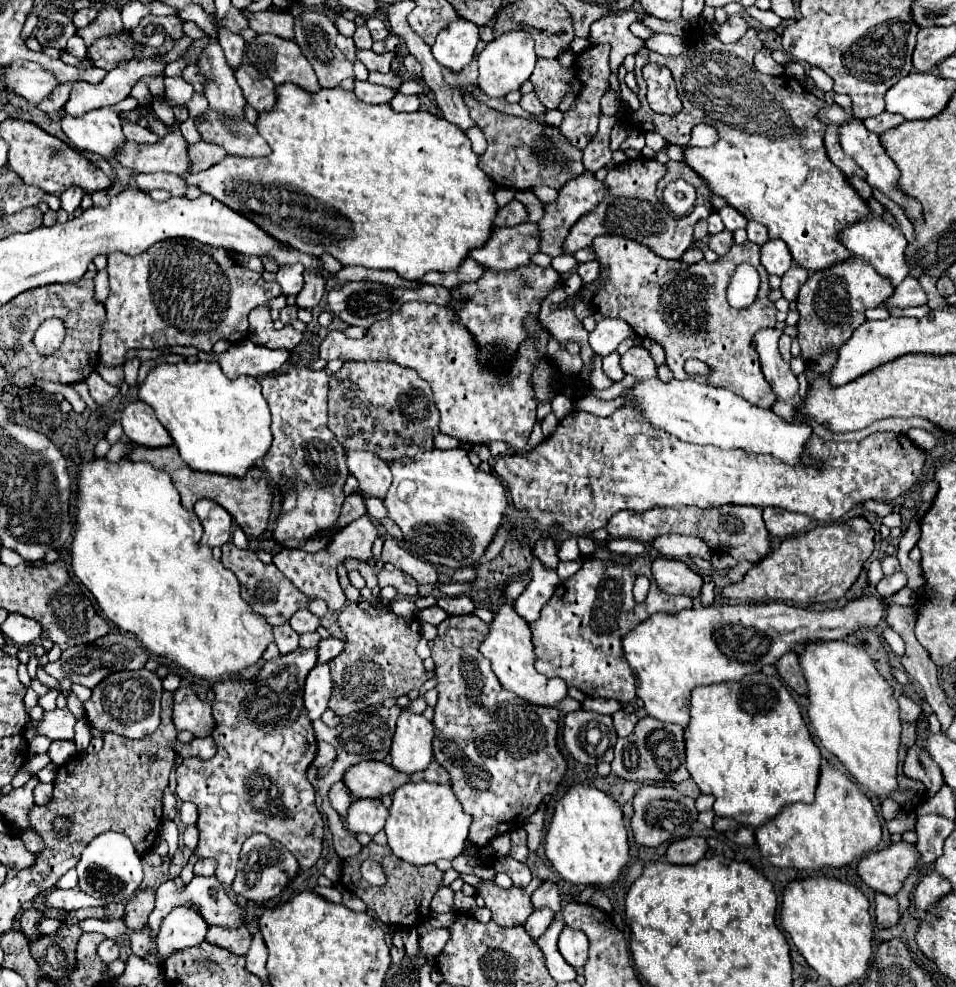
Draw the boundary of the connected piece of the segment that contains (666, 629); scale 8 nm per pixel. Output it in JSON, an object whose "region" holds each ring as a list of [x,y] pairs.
{"region":[[[905,586],[893,598],[887,598],[887,600],[877,598],[877,596],[867,596],[867,598],[863,596],[843,608],[833,608],[825,612],[809,612],[809,610],[787,606],[781,602],[701,606],[701,608],[687,608],[677,614],[657,612],[621,638],[621,650],[637,678],[637,698],[645,702],[647,714],[663,722],[685,726],[685,722],[689,722],[689,690],[693,690],[695,686],[709,686],[709,684],[719,684],[727,680],[739,680],[745,674],[759,672],[763,666],[777,662],[777,658],[789,652],[793,644],[803,644],[809,640],[843,640],[845,636],[855,634],[863,628],[875,628],[883,620],[887,604],[913,606],[915,592]]]}

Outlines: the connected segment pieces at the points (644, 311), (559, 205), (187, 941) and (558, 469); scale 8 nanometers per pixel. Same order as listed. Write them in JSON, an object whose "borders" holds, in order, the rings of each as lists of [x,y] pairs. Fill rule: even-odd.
{"borders":[[[[597,236],[591,242],[591,250],[595,252],[595,260],[601,266],[601,278],[605,280],[603,286],[599,286],[599,290],[593,296],[593,306],[595,310],[599,310],[603,316],[607,318],[621,318],[625,320],[639,338],[653,338],[655,342],[661,342],[665,346],[665,354],[667,354],[667,366],[673,372],[673,376],[677,380],[687,380],[687,372],[683,368],[685,360],[695,358],[701,360],[709,366],[709,374],[705,376],[689,376],[697,382],[705,382],[711,386],[719,386],[719,388],[727,388],[731,392],[735,392],[737,396],[745,398],[747,402],[751,402],[753,406],[759,408],[771,408],[777,400],[777,396],[773,394],[769,382],[765,380],[765,376],[761,374],[761,366],[759,366],[759,358],[757,352],[753,350],[753,334],[761,328],[773,328],[777,324],[775,314],[777,308],[775,304],[767,298],[769,292],[769,280],[767,280],[767,270],[761,266],[759,262],[759,246],[753,242],[745,242],[741,246],[733,244],[729,254],[717,258],[715,262],[697,262],[697,264],[685,264],[681,260],[665,260],[665,258],[657,258],[651,250],[645,250],[645,246],[641,246],[639,242],[621,238],[621,236]],[[741,262],[749,262],[755,266],[755,270],[761,276],[761,284],[759,284],[759,296],[757,300],[749,306],[749,308],[731,308],[725,300],[725,290],[729,284],[729,278],[733,274],[733,270],[741,264]]],[[[581,174],[573,180],[569,180],[565,186],[559,188],[559,196],[555,202],[549,202],[545,204],[545,210],[543,210],[543,218],[537,222],[537,228],[539,228],[539,236],[541,236],[541,242],[539,242],[539,252],[555,258],[555,256],[561,256],[563,254],[563,242],[571,230],[571,226],[583,216],[587,214],[589,210],[593,210],[597,206],[597,202],[601,202],[601,198],[607,194],[605,190],[605,184],[595,180],[593,174]]],[[[175,908],[169,912],[157,934],[157,952],[161,960],[167,960],[171,954],[181,952],[189,946],[197,946],[205,938],[205,922],[193,908]]],[[[625,404],[605,418],[579,414],[579,410],[573,410],[533,452],[525,456],[505,454],[495,460],[493,470],[501,482],[507,484],[511,504],[517,510],[527,512],[529,530],[547,532],[553,524],[557,524],[573,536],[583,536],[607,526],[609,518],[621,510],[645,512],[655,506],[667,508],[677,504],[693,504],[699,508],[719,508],[723,504],[749,504],[761,508],[775,506],[807,514],[821,522],[835,522],[859,502],[891,502],[893,498],[901,496],[913,486],[925,466],[925,452],[917,448],[905,434],[893,432],[875,432],[861,442],[825,442],[819,436],[813,436],[809,450],[817,450],[817,454],[825,454],[825,458],[829,458],[829,470],[825,470],[825,474],[821,474],[821,470],[785,466],[783,462],[777,462],[777,458],[763,454],[757,456],[741,450],[721,450],[717,446],[695,446],[681,442],[677,436],[651,426],[637,410],[633,410],[633,406]]]]}

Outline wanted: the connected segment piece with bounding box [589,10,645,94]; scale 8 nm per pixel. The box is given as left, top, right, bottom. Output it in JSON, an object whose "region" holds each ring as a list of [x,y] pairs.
{"region":[[[625,10],[625,12],[613,14],[613,16],[601,18],[601,20],[593,22],[593,26],[590,26],[589,36],[595,38],[595,42],[603,42],[603,44],[611,46],[609,84],[613,86],[613,90],[617,94],[619,94],[617,74],[619,66],[623,63],[623,58],[627,54],[635,54],[645,47],[645,42],[641,38],[637,38],[629,32],[631,22],[635,22],[635,20],[637,20],[637,12]]]}

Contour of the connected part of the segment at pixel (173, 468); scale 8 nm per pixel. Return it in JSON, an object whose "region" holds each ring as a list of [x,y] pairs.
{"region":[[[135,446],[129,454],[131,460],[135,462],[149,462],[151,466],[155,466],[157,470],[165,470],[171,476],[173,486],[177,488],[179,496],[181,496],[181,504],[187,510],[193,510],[193,504],[201,498],[209,498],[219,502],[231,516],[233,520],[241,526],[241,530],[247,536],[261,536],[267,530],[267,522],[269,522],[269,514],[271,514],[271,502],[273,502],[273,494],[269,488],[269,482],[263,474],[263,470],[259,466],[251,466],[249,472],[243,478],[233,478],[233,476],[221,476],[221,474],[201,474],[191,470],[189,466],[185,466],[185,462],[181,460],[181,456],[177,454],[177,446],[165,446],[165,448],[145,448],[145,446]]]}

